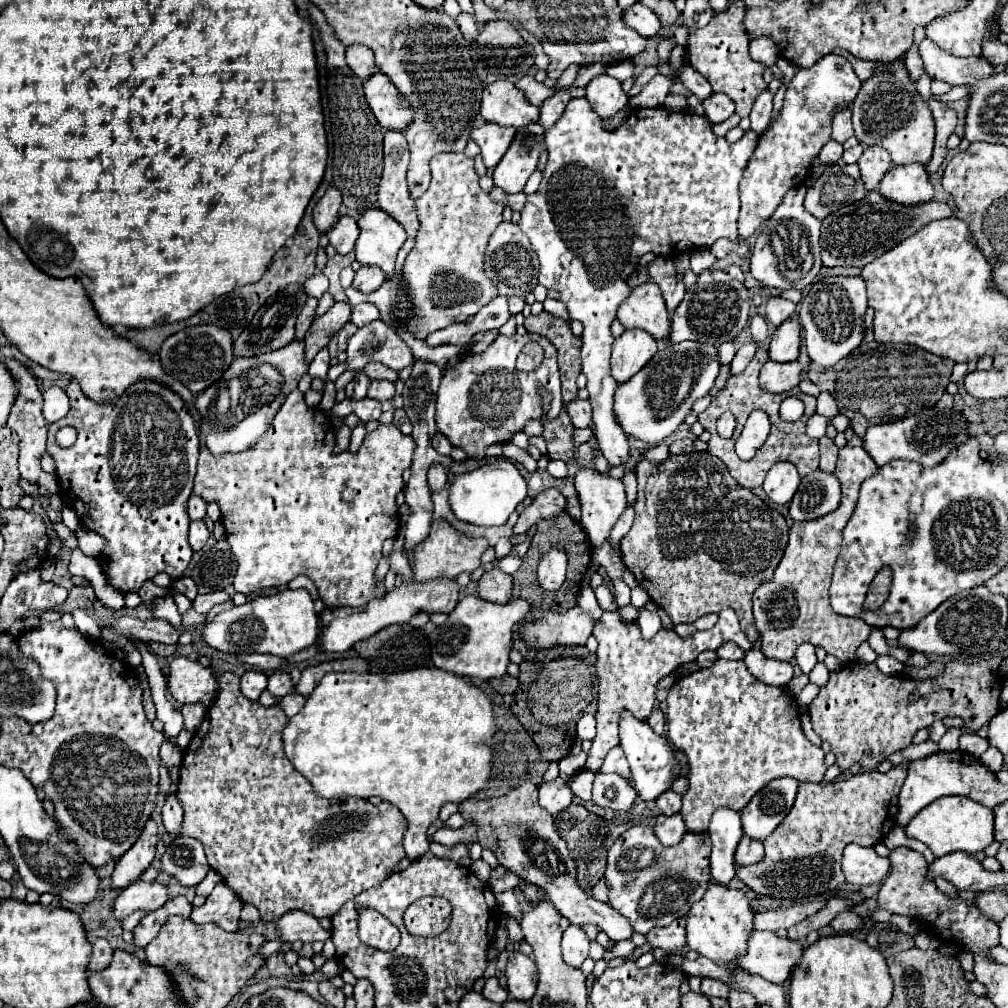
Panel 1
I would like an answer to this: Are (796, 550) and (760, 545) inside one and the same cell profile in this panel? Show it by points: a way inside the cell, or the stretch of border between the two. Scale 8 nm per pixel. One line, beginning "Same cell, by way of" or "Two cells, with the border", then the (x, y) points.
Two cells, with the border (754, 625), (752, 612), (753, 593), (761, 585), (772, 579), (773, 573), (779, 566), (787, 548), (790, 528)

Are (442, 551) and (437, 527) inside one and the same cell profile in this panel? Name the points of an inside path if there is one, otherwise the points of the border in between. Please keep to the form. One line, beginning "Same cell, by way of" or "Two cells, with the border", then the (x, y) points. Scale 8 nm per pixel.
Same cell, by way of (445, 539)

